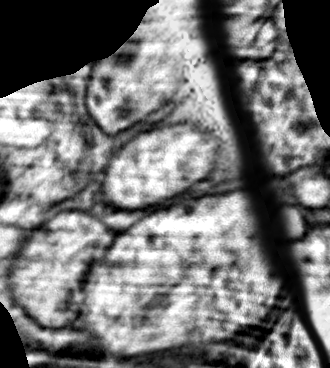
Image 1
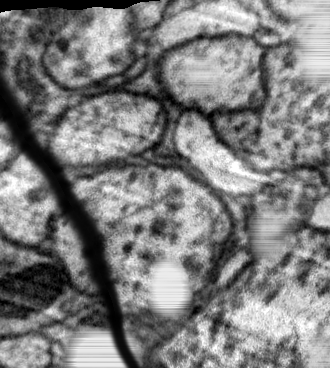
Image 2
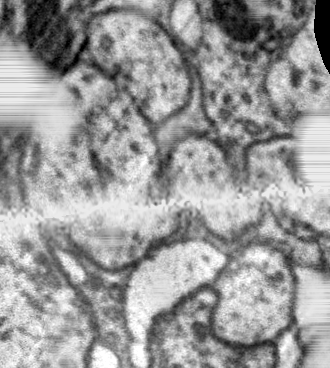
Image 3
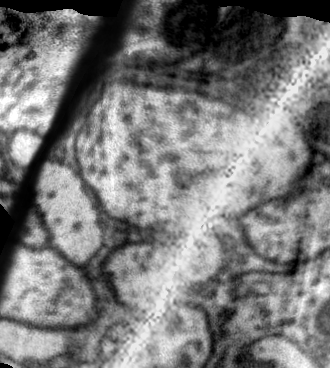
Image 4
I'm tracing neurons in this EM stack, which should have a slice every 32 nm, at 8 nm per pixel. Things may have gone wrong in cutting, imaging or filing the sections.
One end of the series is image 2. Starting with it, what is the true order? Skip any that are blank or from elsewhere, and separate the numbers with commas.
2, 1, 4, 3

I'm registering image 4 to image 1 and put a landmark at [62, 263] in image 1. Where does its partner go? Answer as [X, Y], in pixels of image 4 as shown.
[306, 219]

